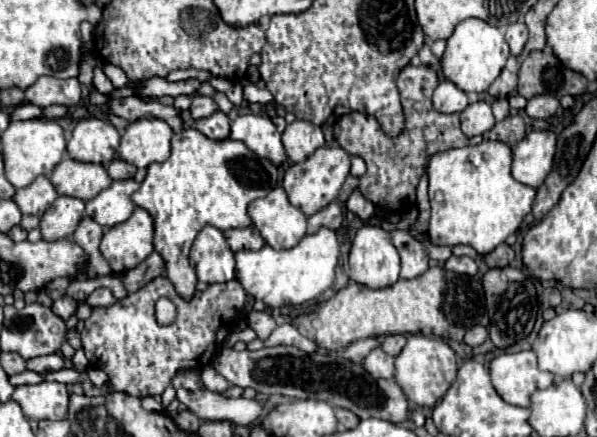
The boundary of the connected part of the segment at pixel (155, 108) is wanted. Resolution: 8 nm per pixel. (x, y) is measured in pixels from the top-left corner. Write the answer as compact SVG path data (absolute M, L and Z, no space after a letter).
M137 96L121 98L111 102L111 110L115 116L125 118L127 122L135 122L139 118L161 118L165 120L175 132L181 130L181 118L177 116L177 110L173 106L163 106L159 100L141 100Z

